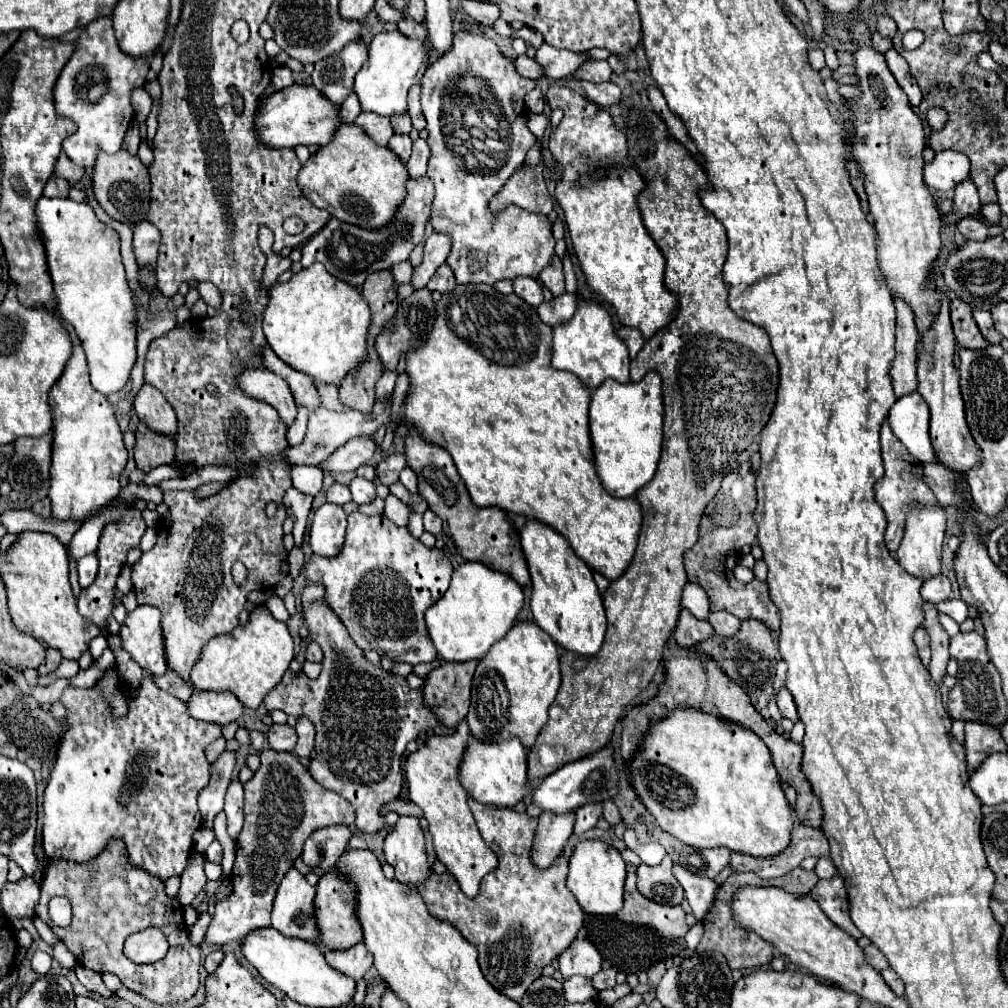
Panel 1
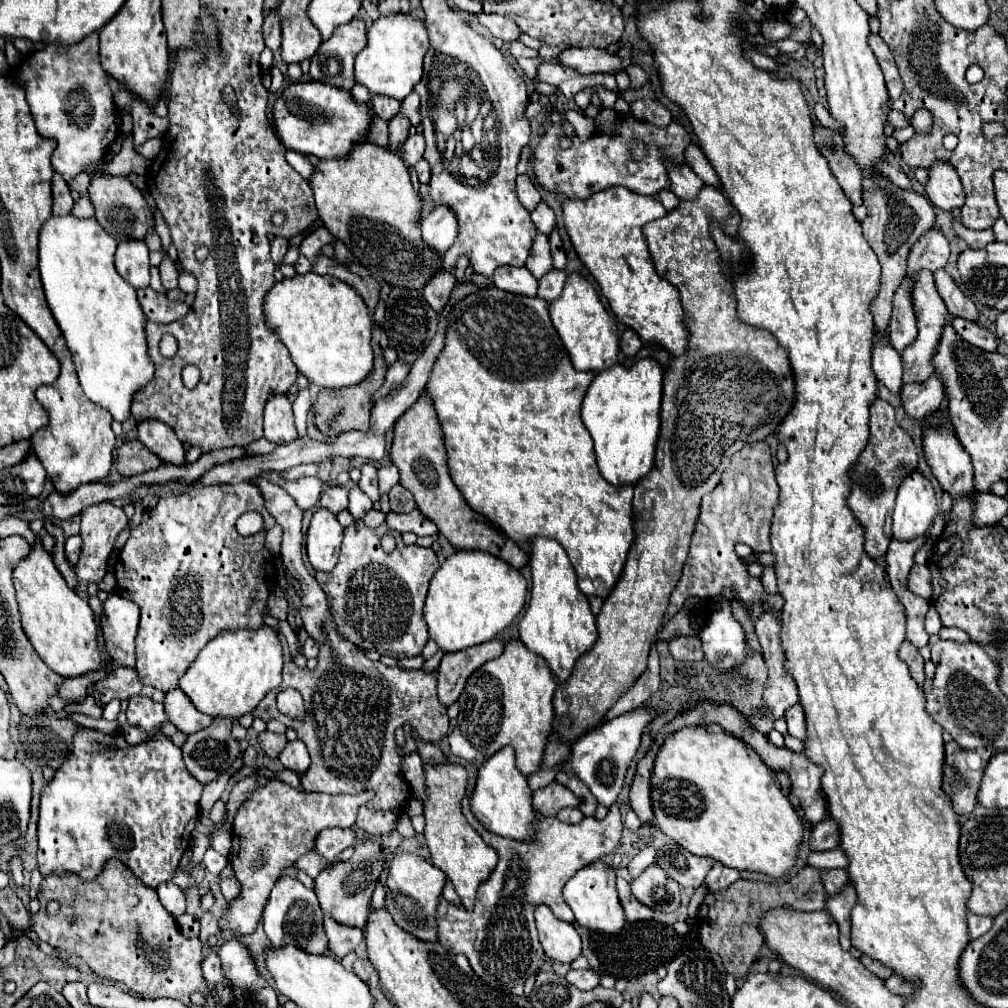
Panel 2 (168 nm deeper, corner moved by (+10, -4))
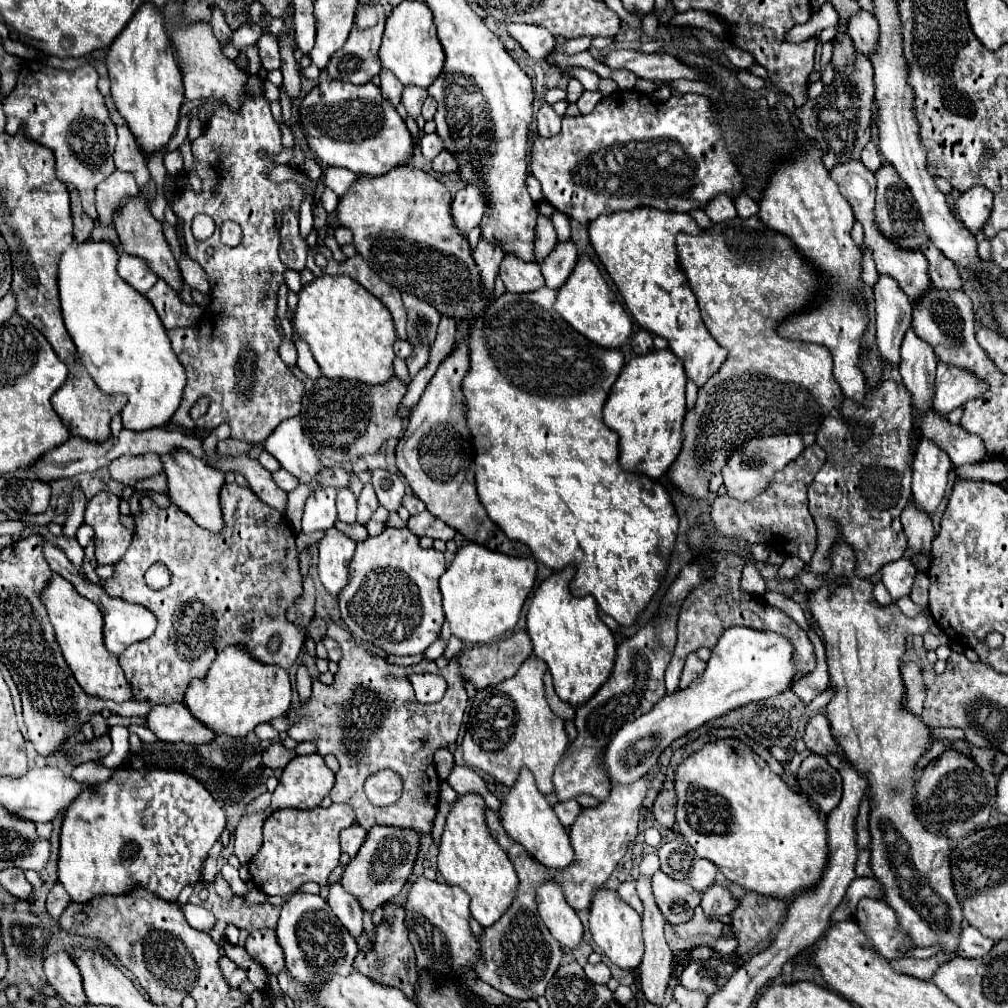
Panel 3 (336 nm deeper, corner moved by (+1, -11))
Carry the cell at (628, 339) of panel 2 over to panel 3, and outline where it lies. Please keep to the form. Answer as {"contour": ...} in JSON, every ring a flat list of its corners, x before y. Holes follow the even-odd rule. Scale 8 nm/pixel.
{"contour":[[641,329,641,331,637,331,637,333,633,335,631,345,633,345,633,351,635,351,637,355,645,355,645,353,649,353,649,351,653,349,653,337,651,337,649,331]]}

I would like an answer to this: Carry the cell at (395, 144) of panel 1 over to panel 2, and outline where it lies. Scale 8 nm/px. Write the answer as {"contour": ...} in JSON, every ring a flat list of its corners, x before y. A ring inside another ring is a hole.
{"contour":[[402,112,390,120,390,146,388,148,392,152,398,152,398,146,408,138,408,130,410,130,410,122,406,116,402,116]]}

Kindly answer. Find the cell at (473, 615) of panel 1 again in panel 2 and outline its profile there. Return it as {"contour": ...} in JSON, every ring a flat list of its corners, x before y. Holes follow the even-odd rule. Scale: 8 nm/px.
{"contour":[[460,550,460,552,454,552,434,574,426,596,424,620,428,624,430,638,438,644,438,648,444,654,452,654,456,650,466,650,470,646,478,646,488,640,494,640,498,632,502,632,506,626,512,624,512,620,524,608,524,602,526,602,526,580,518,570,514,570,500,558,490,556,486,552]]}

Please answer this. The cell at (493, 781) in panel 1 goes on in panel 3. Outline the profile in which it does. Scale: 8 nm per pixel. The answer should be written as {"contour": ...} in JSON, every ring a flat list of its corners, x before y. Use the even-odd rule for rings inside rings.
{"contour":[[523,769,517,783,505,793,505,799,501,805,501,823,513,841,521,843,529,855,533,855,539,863,543,863,547,867,565,869,575,859,575,853,573,853,565,827,557,819,547,797,537,789,533,773,529,769]]}

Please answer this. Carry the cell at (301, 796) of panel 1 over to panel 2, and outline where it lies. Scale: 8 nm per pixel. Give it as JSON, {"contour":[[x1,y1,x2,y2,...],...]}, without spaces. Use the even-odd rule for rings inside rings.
{"contour":[[270,778,264,786,258,784,234,818,228,860,234,868,234,878,240,882,240,896,228,902,220,918,220,928,240,936,252,934,262,918,272,886,282,872,314,848,314,838,322,828,352,828,358,806,366,804,370,798,372,792,360,792,356,796,306,792,302,788,292,788,280,778]]}

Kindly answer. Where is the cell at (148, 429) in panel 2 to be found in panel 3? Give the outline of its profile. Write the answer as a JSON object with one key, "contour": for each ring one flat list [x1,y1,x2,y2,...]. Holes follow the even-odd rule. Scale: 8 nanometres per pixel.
{"contour":[[177,449,177,453,167,453,163,459,165,473,167,473,167,495,173,505,177,505,181,511,189,513,189,517,199,523,203,529,209,529,211,533,219,533,223,529,223,511,219,505,219,491,225,483,223,473,211,469,201,459,195,459,183,449]]}

